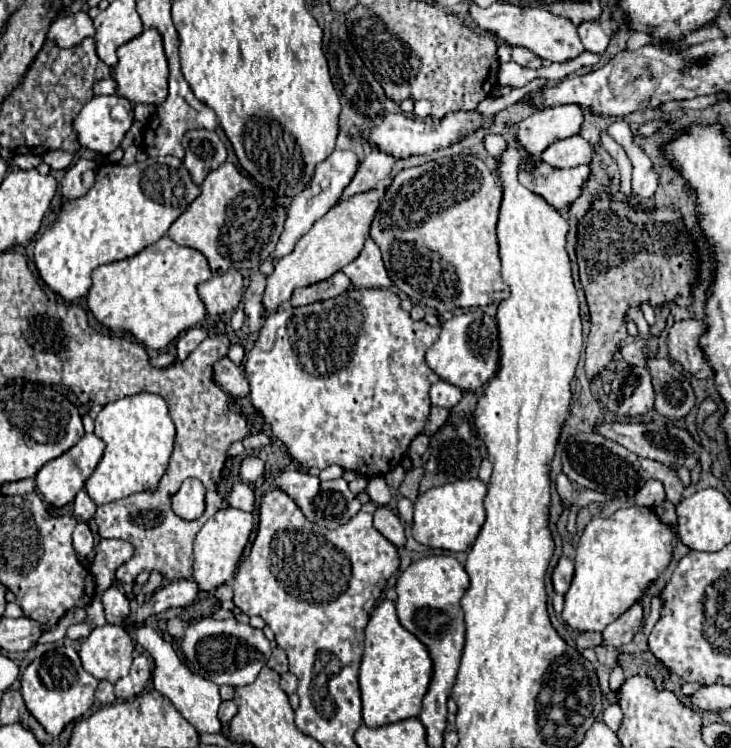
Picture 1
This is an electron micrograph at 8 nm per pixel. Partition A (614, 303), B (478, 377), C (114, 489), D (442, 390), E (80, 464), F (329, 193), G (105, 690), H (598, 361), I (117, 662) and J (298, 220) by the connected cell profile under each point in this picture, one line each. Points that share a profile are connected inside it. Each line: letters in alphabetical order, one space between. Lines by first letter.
A H
B
C
D
E
F J
G
I

